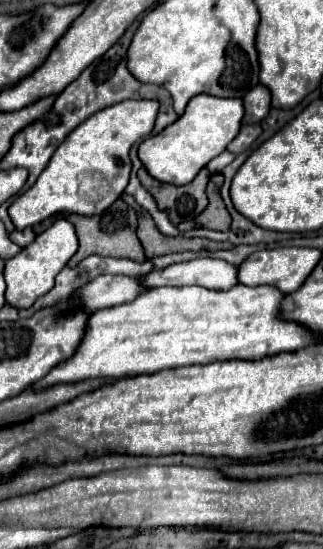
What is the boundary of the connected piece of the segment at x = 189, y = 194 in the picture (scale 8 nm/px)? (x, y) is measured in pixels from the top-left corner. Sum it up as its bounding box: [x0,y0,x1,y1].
[138,168,210,224]

